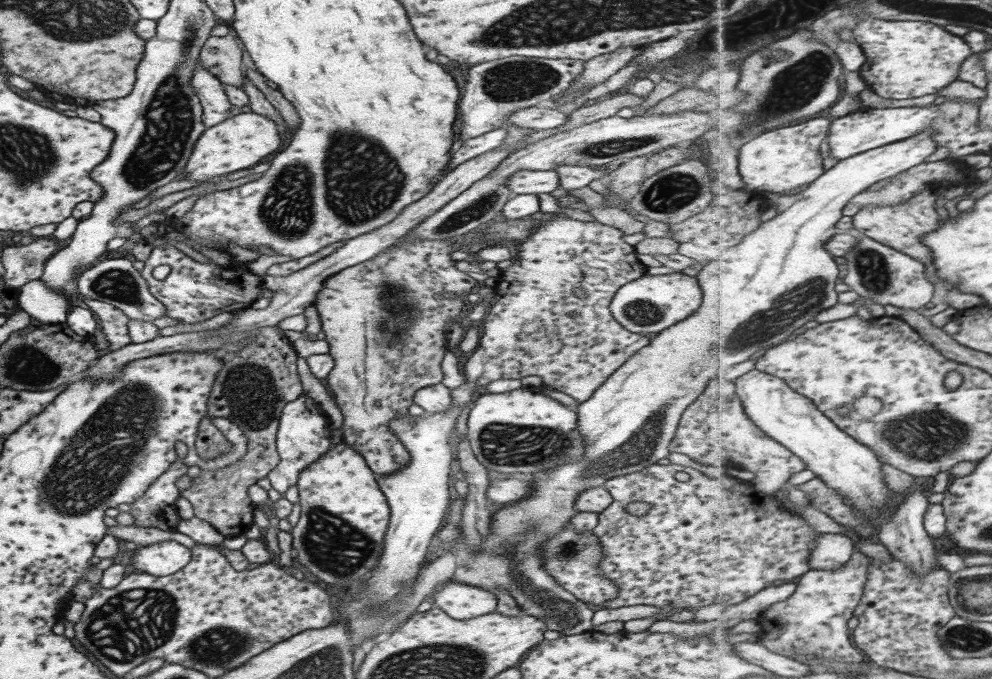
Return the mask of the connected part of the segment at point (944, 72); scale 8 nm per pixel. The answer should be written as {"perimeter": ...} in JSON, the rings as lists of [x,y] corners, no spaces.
{"perimeter":[[[866,12],[853,32],[868,58],[866,64],[859,70],[865,84],[867,83],[867,87],[877,95],[893,98],[893,100],[919,98],[941,92],[943,86],[949,86],[959,78],[961,66],[973,54],[971,46],[962,37],[947,32],[934,22],[887,21],[882,18],[873,18]]]}

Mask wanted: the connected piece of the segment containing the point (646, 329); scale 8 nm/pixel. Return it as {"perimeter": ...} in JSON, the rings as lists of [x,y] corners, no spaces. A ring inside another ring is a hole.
{"perimeter":[[[692,271],[648,275],[621,285],[609,303],[615,321],[625,330],[643,336],[654,336],[693,314],[701,304],[702,292]]]}

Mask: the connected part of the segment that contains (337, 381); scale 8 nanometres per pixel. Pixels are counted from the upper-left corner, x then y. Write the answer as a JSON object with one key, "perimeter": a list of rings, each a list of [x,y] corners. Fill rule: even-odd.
{"perimeter":[[[403,240],[363,263],[335,271],[323,280],[315,294],[313,305],[320,318],[324,340],[329,345],[327,354],[334,364],[325,380],[343,417],[341,442],[359,452],[375,476],[386,477],[402,469],[411,458],[390,431],[388,420],[409,416],[407,407],[412,404],[415,390],[441,383],[443,375],[439,363],[444,356],[448,329],[463,316],[461,296],[478,286],[474,277],[461,272],[449,257],[458,248],[458,240]],[[443,292],[454,292],[454,296],[445,298]]]}

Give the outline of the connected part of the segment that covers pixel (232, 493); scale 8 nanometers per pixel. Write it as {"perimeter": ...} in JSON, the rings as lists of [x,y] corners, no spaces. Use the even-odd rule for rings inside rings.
{"perimeter":[[[262,327],[237,352],[225,352],[222,366],[209,390],[206,402],[207,416],[227,418],[247,435],[245,455],[217,470],[200,470],[201,475],[191,479],[193,485],[180,496],[191,504],[197,520],[213,528],[223,537],[237,536],[252,525],[254,504],[247,489],[278,463],[275,448],[276,428],[283,405],[303,393],[296,371],[296,352],[284,332],[275,327]]]}

